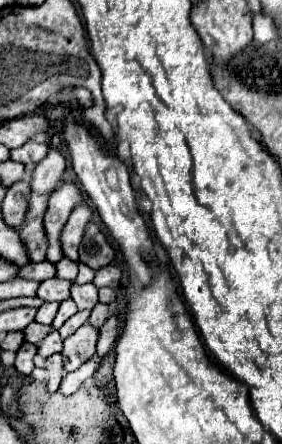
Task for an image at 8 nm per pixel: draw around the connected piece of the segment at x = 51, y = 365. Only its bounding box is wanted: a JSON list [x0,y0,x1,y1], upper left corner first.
[45,355,65,391]

